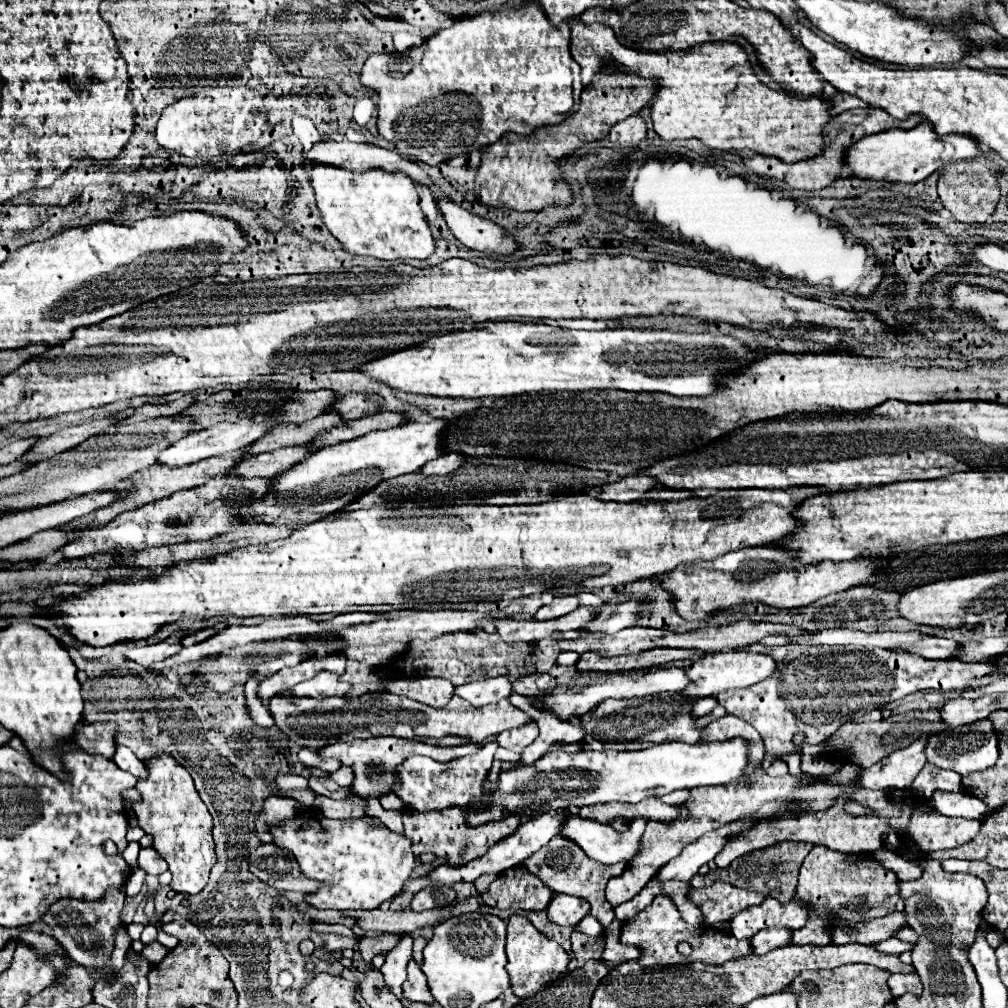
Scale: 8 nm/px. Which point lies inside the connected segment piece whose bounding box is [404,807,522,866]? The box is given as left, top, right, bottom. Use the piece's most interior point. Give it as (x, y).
(443, 832)

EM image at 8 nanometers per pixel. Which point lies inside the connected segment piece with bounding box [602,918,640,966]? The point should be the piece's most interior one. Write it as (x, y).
(614, 953)

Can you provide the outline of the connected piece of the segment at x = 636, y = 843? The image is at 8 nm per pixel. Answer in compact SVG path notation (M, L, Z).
M570 808L570 814L568 814L560 834L574 840L586 852L588 858L592 858L596 862L602 862L602 864L616 864L616 862L628 862L628 860L632 860L632 856L636 856L636 852L640 852L640 836L644 834L644 826L646 826L646 820L638 818L630 824L628 832L620 834L608 824L600 824L596 820L580 818L578 808Z

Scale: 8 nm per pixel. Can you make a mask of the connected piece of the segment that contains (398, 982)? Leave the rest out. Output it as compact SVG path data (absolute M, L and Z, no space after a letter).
M402 934L400 944L386 954L386 962L380 968L380 972L384 974L384 980L388 984L388 990L404 1004L406 1004L406 998L404 998L402 984L406 978L406 964L410 958L412 958L412 936Z

